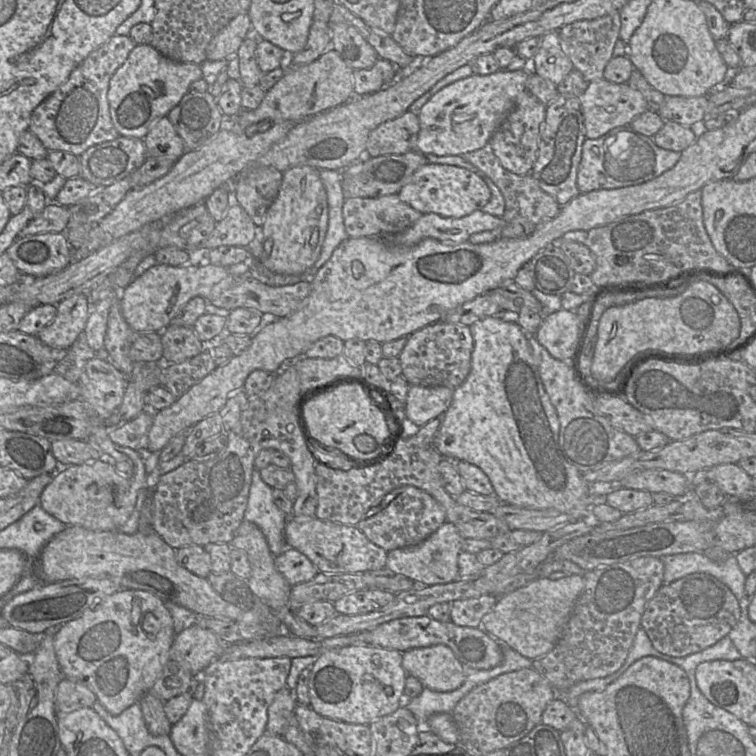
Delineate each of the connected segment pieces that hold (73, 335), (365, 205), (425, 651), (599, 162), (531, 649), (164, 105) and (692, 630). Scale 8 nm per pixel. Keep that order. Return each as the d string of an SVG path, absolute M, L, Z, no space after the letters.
M89 292L74 294L56 307L54 320L36 336L51 348L67 350L84 331L89 316Z
M397 194L378 198L348 197L343 205L344 226L348 237L368 237L395 234L414 224L422 213L401 201Z
M446 645L413 648L402 653L402 666L408 675L418 678L424 688L448 692L464 682L462 664Z
M631 125L617 127L597 139L585 139L578 167L577 186L582 194L642 184L671 169L680 156L681 152L658 147L652 137L636 132Z
M570 574L558 580L536 578L499 597L494 607L482 617L481 627L493 639L504 641L533 661L554 648L583 588L583 575Z
M137 44L109 82L107 98L114 127L121 136L144 139L152 125L180 102L189 91L190 84L201 78L199 64L174 61L163 56L151 44Z
M700 572L663 584L647 603L640 627L645 630L657 651L673 657L685 657L714 645L730 632L739 618L739 602L731 590L716 577Z

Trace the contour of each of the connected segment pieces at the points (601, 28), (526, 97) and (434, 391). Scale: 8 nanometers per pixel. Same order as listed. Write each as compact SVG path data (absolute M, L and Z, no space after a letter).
M616 11L596 19L576 21L558 30L573 68L580 71L587 82L604 78L604 69L614 56L614 46L619 39L620 28L620 14L619 11Z
M528 90L520 94L516 107L495 131L490 144L500 164L517 175L531 173L539 148L539 135L546 115L546 106Z
M410 385L405 402L405 417L418 427L442 417L451 404L455 388Z

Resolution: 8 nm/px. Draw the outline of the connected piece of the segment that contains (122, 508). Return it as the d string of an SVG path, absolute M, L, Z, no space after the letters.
M96 427L87 441L116 461L129 462L133 466L133 476L123 478L114 466L99 459L80 465L60 466L43 490L39 505L67 526L81 526L92 531L118 530L131 516L139 491L150 490L151 476L146 473L143 452L115 444L108 435L110 429Z

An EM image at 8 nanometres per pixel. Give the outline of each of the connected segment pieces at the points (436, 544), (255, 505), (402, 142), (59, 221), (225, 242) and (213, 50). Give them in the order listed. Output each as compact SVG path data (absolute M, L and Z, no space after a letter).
M445 521L435 532L422 542L388 552L386 569L404 575L419 585L445 584L459 577L458 555L462 551L463 538L451 522Z
M254 469L244 520L260 528L276 557L286 548L284 529L288 515L275 504L272 489L263 481L260 471Z
M406 111L401 116L386 121L369 134L365 156L405 154L415 149L420 122L418 114Z
M49 202L42 213L22 229L18 238L41 233L65 233L69 218L68 207Z
M232 201L223 218L218 221L211 236L199 245L209 250L220 246L247 247L257 236L257 227L248 213Z
M249 14L237 15L213 37L206 49L206 60L229 60L250 35L253 34Z

